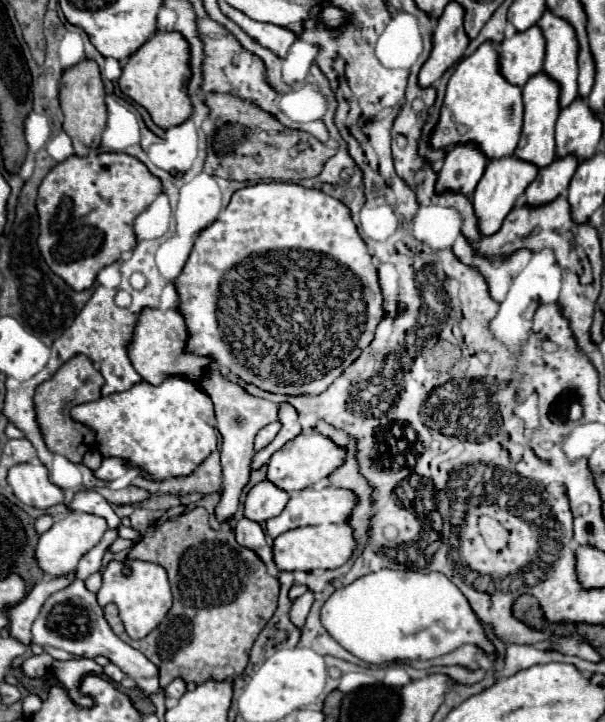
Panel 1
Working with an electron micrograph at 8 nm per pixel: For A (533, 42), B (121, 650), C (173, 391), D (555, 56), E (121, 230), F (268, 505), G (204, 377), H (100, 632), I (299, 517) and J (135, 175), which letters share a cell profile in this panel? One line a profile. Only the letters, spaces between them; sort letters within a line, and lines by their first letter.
A
B H
C
D
E J
F
G
I

